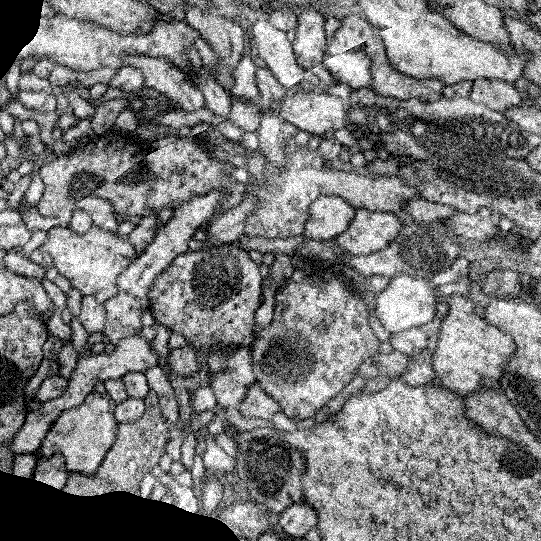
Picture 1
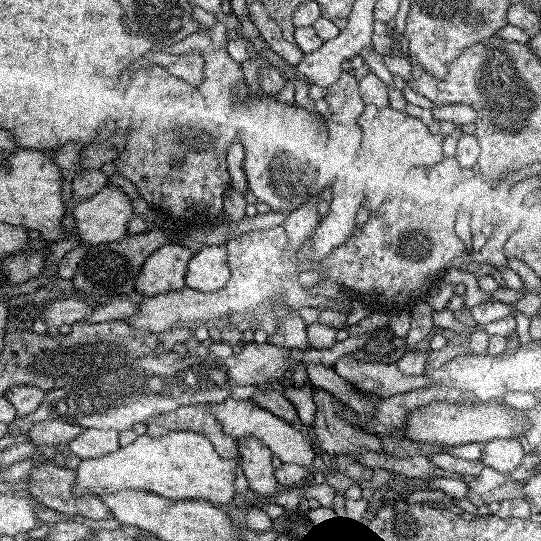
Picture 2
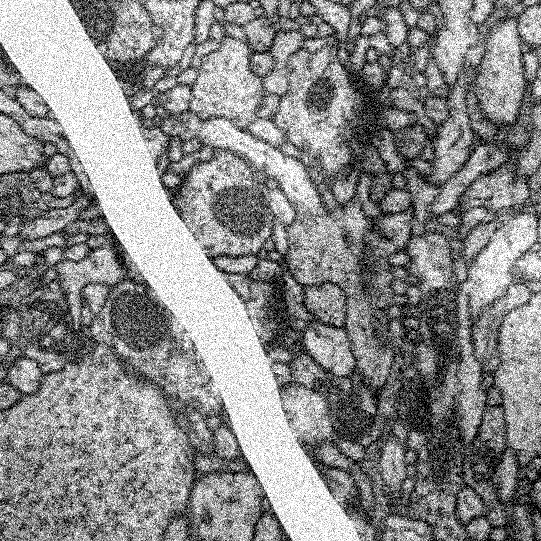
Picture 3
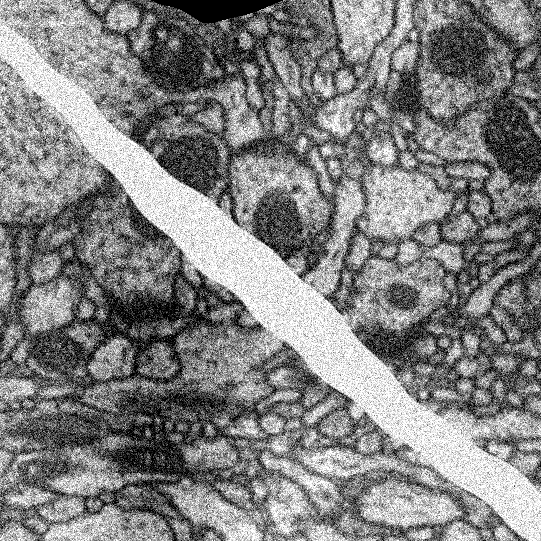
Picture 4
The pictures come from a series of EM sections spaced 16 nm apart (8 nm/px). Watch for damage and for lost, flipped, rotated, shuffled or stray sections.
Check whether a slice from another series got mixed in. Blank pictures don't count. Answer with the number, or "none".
none

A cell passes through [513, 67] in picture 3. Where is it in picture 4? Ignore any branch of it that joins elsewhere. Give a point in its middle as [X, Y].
[396, 504]

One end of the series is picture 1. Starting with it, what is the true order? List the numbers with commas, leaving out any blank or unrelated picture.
1, 2, 3, 4

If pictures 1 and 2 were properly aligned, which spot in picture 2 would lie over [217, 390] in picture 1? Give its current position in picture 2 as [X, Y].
[230, 64]

